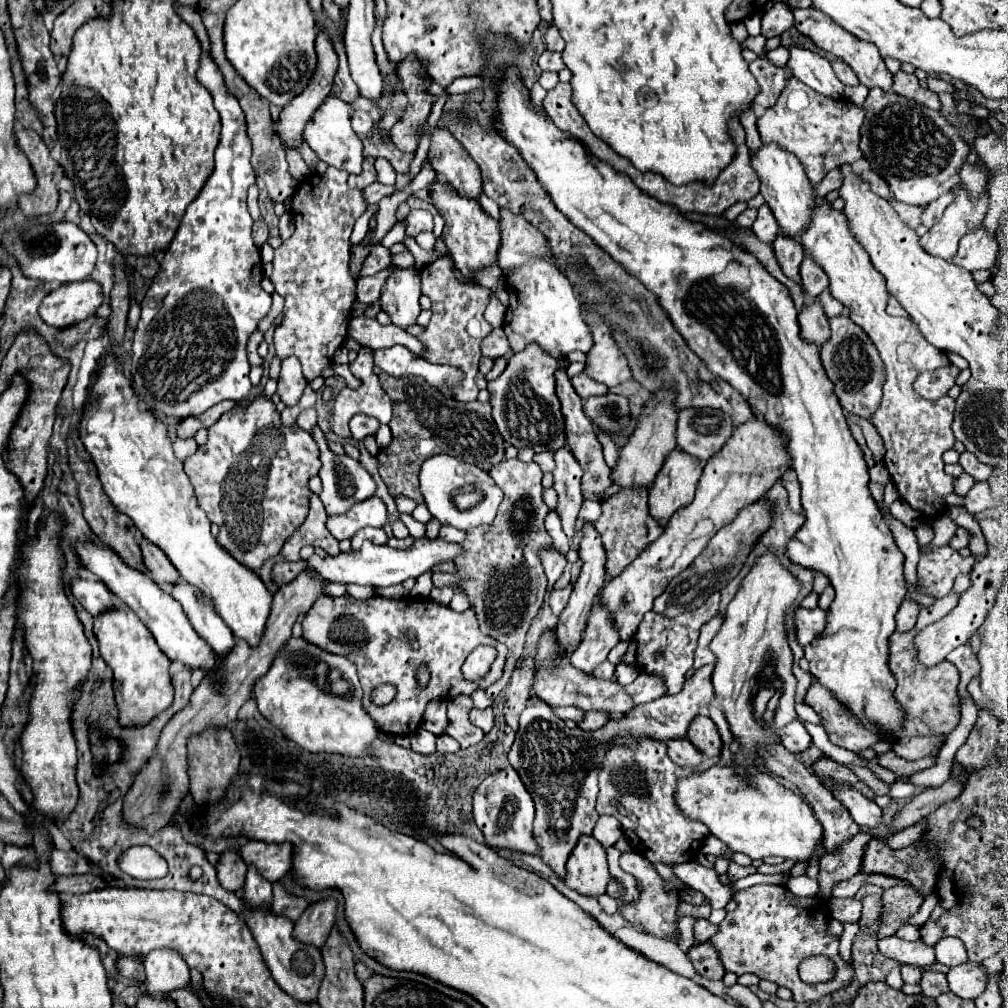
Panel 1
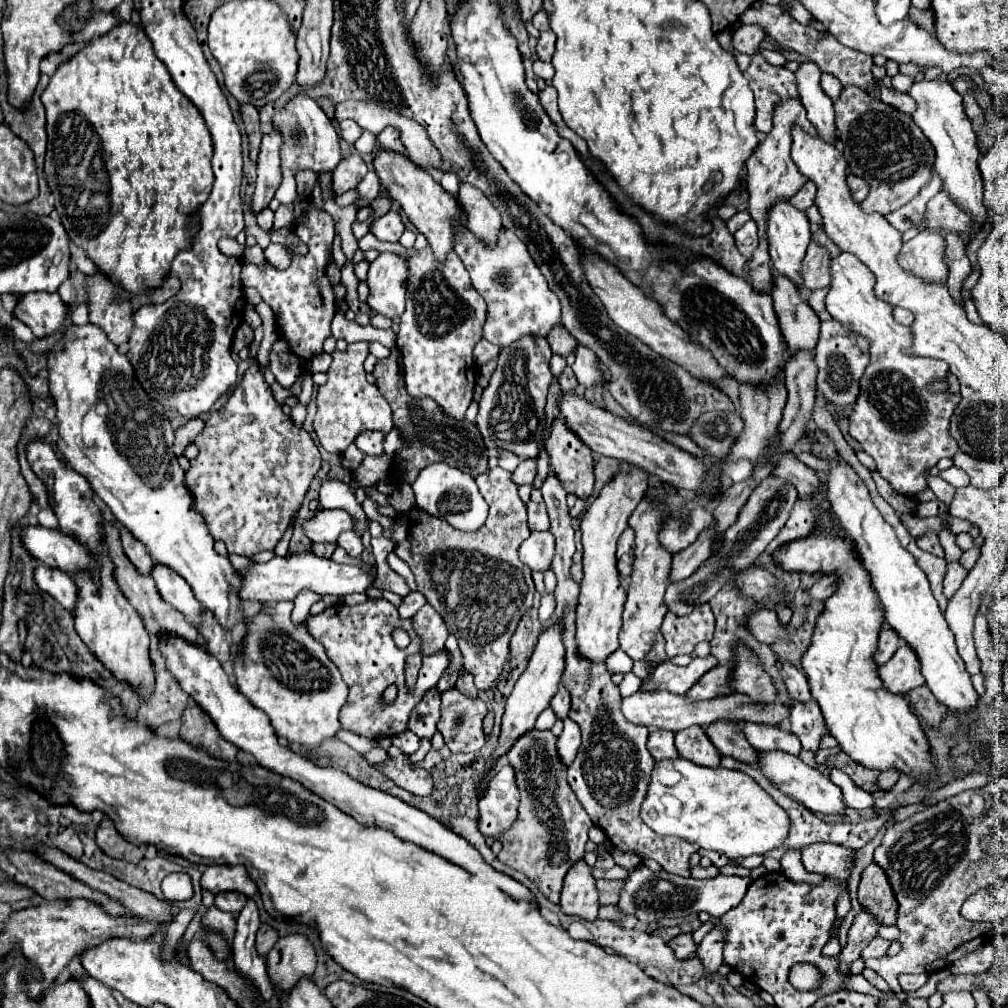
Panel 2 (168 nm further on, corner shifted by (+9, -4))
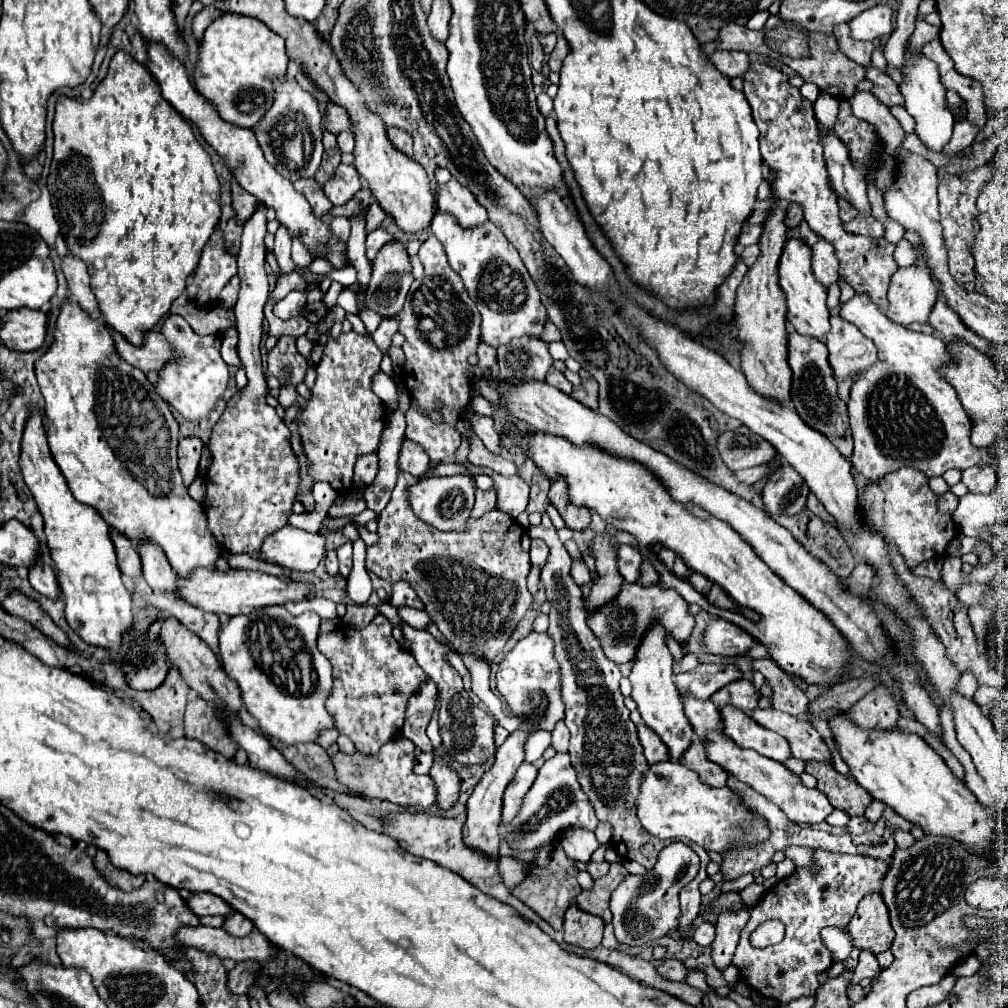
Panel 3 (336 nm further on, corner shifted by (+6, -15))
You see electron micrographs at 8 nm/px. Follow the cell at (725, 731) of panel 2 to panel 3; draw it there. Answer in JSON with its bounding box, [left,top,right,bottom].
[681,693,721,737]

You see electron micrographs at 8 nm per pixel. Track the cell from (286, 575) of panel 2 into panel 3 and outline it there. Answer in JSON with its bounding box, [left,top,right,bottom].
[177,569,309,615]

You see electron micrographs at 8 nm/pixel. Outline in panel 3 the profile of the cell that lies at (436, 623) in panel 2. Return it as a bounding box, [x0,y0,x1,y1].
[403,625,495,765]

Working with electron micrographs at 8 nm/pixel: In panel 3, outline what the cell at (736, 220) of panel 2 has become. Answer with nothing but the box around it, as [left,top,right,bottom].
[737,225,763,255]

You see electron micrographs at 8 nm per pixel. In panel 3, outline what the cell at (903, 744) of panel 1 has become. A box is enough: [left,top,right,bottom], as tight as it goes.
[865,801,885,823]

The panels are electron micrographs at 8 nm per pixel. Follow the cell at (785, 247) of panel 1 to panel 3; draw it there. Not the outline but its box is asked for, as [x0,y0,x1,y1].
[789,333,849,439]

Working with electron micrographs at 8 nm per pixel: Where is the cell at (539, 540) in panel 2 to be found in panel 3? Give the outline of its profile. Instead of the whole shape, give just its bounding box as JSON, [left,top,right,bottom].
[531,539,549,567]

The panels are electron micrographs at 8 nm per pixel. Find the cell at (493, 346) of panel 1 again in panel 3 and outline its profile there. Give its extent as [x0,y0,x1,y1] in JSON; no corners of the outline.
[477,343,497,371]

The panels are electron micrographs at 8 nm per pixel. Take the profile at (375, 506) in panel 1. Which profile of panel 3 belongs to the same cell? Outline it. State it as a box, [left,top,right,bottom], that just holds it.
[259,527,325,571]

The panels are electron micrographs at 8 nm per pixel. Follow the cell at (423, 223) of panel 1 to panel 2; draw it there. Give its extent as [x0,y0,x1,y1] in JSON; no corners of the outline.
[370,210,406,242]

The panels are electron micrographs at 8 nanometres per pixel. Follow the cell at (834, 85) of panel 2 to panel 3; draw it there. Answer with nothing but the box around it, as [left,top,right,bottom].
[813,93,839,129]

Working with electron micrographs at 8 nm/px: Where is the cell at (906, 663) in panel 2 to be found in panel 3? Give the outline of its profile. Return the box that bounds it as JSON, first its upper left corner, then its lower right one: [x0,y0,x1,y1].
[847,685,899,731]

